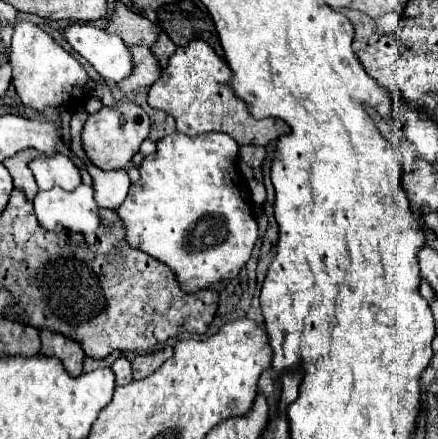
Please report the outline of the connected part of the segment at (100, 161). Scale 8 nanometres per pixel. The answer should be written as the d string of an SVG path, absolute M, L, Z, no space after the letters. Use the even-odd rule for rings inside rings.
M124 99L118 107L102 107L98 113L88 115L82 129L82 149L86 157L100 169L124 169L132 157L138 153L140 143L150 133L150 119L142 107Z

